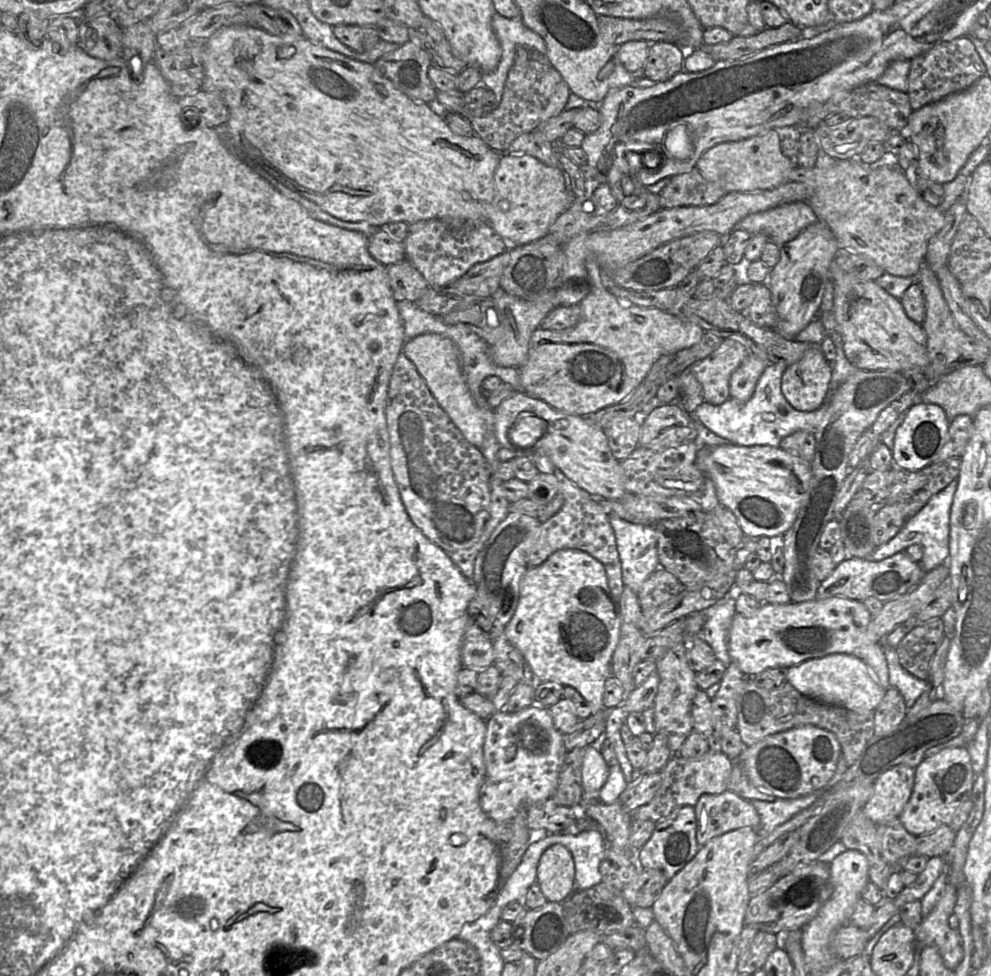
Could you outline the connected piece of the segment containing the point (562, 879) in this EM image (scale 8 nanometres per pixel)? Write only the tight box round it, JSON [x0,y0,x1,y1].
[537,844,575,903]

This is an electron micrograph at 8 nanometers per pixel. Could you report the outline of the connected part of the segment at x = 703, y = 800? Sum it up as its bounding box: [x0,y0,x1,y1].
[694,790,760,846]

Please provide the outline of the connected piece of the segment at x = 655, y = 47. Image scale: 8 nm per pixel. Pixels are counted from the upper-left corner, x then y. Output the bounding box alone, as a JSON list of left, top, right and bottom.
[642,41,686,82]

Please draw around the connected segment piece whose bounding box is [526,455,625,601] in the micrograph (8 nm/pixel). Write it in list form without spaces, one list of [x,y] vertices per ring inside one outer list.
[[[537,455],[531,456],[530,459],[538,472],[553,476],[558,492],[564,497],[564,503],[556,514],[540,524],[539,536],[527,555],[527,568],[541,565],[557,550],[577,549],[584,551],[602,563],[610,592],[618,601],[625,585],[622,579],[621,562],[616,547],[615,534],[609,522],[609,515],[596,497],[576,486],[548,457]]]

